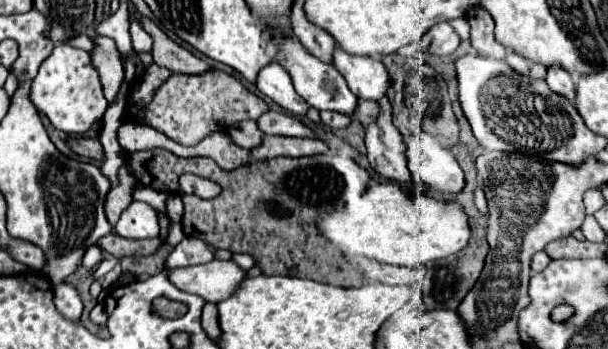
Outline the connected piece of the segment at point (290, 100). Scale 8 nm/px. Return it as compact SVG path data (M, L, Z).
M272 61L268 67L264 67L258 73L256 87L260 93L270 97L284 111L290 111L296 117L304 117L310 109L308 103L302 103L302 99L298 99L298 93L290 83L290 75L286 75L286 69L280 63Z

